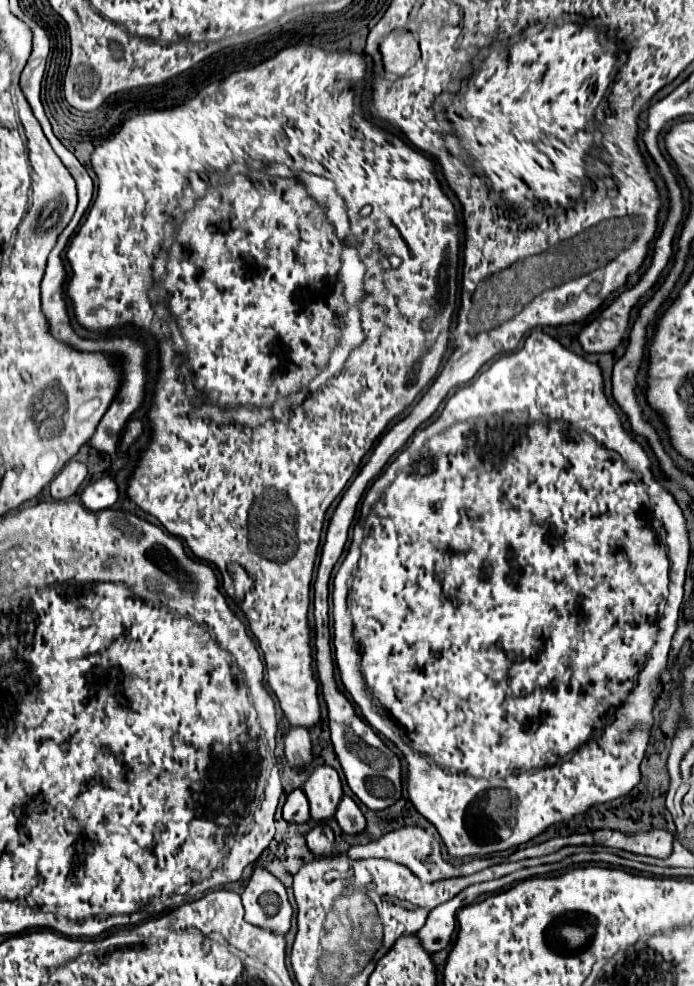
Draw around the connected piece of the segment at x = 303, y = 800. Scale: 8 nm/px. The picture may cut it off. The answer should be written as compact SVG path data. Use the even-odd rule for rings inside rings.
M294 790L284 804L284 820L294 824L306 824L310 820L308 798L302 790Z

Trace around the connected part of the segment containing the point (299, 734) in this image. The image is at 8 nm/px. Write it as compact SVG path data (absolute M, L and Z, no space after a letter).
M290 728L284 738L284 756L290 768L304 768L312 764L312 742L306 728Z

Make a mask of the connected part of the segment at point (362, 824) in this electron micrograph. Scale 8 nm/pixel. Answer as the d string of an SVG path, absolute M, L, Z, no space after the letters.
M350 796L342 798L342 804L338 806L338 812L336 812L336 822L346 834L360 834L362 830L366 830L366 818Z

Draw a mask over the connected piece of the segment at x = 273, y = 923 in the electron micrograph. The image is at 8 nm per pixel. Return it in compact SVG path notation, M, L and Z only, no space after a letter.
M264 868L254 870L246 890L242 892L242 904L246 908L246 922L252 926L274 934L286 934L290 930L292 906L286 888Z

